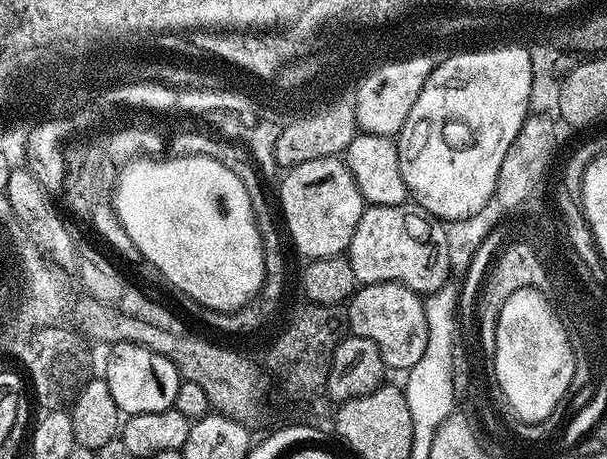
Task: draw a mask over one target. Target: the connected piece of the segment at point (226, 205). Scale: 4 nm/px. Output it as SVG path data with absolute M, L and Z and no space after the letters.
M175 157L171 163L167 161L145 161L149 159L139 159L143 161L135 161L123 174L119 177L119 182L115 185L115 195L113 194L113 206L115 213L120 219L121 226L128 232L130 239L136 244L137 249L144 262L152 265L169 284L175 289L180 289L192 302L202 305L206 309L215 309L219 313L233 314L242 310L256 296L260 296L264 285L263 270L263 252L260 251L259 243L261 235L257 233L253 207L249 199L249 191L245 191L245 186L241 183L241 179L237 179L237 175L233 171L229 171L229 167L225 167L217 159L209 159L208 157Z

